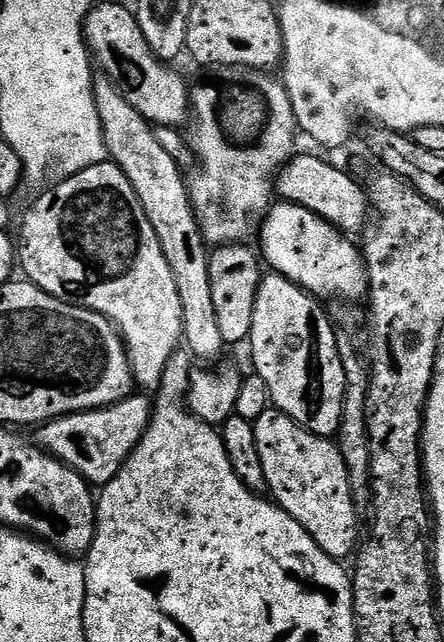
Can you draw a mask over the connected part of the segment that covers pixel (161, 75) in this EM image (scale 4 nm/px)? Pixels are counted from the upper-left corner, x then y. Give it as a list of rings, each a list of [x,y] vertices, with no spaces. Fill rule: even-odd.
[[[100,2],[93,3],[90,11],[88,11],[88,16],[84,19],[84,42],[88,45],[88,51],[95,63],[98,65],[99,71],[103,75],[107,76],[108,79],[114,82],[114,86],[122,94],[122,98],[126,98],[126,102],[130,102],[130,106],[134,106],[134,110],[138,110],[138,114],[142,114],[142,118],[148,121],[149,124],[155,126],[156,128],[174,128],[177,130],[183,129],[189,123],[190,120],[190,84],[186,79],[183,80],[178,73],[175,72],[175,67],[169,66],[165,61],[160,60],[157,56],[153,54],[150,50],[150,46],[146,42],[146,34],[142,34],[142,30],[138,26],[136,21],[135,11],[131,7],[123,8],[120,4],[100,4]]]

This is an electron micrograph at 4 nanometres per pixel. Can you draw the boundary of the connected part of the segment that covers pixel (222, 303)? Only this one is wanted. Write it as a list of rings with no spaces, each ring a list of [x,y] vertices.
[[[247,243],[225,244],[217,247],[209,255],[208,269],[210,270],[210,294],[214,298],[214,315],[218,317],[218,327],[222,330],[225,345],[240,344],[251,337],[251,323],[254,322],[255,299],[258,298],[259,286],[262,279],[262,260],[255,251],[248,249]]]

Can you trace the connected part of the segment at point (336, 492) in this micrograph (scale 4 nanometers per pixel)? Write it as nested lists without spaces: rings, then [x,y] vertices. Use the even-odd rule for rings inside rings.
[[[275,407],[268,408],[266,414],[262,414],[262,418],[254,422],[254,427],[258,442],[258,458],[262,458],[264,482],[267,491],[269,493],[272,491],[271,499],[281,508],[285,508],[311,534],[322,551],[333,556],[335,560],[347,561],[347,556],[351,557],[357,551],[362,535],[360,536],[360,520],[356,517],[358,509],[352,500],[346,462],[339,447],[331,439],[316,436],[300,424],[295,424],[285,412]]]

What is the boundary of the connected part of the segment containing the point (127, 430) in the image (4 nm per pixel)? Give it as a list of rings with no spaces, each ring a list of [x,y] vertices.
[[[127,399],[119,400],[109,408],[95,408],[89,412],[75,412],[69,416],[59,416],[57,420],[49,420],[47,424],[41,424],[35,429],[35,443],[39,445],[48,455],[55,460],[61,460],[68,468],[73,468],[80,476],[84,477],[92,486],[103,486],[109,484],[118,474],[125,462],[130,458],[130,454],[138,446],[138,442],[144,436],[144,428],[132,428],[132,412],[128,409]]]

